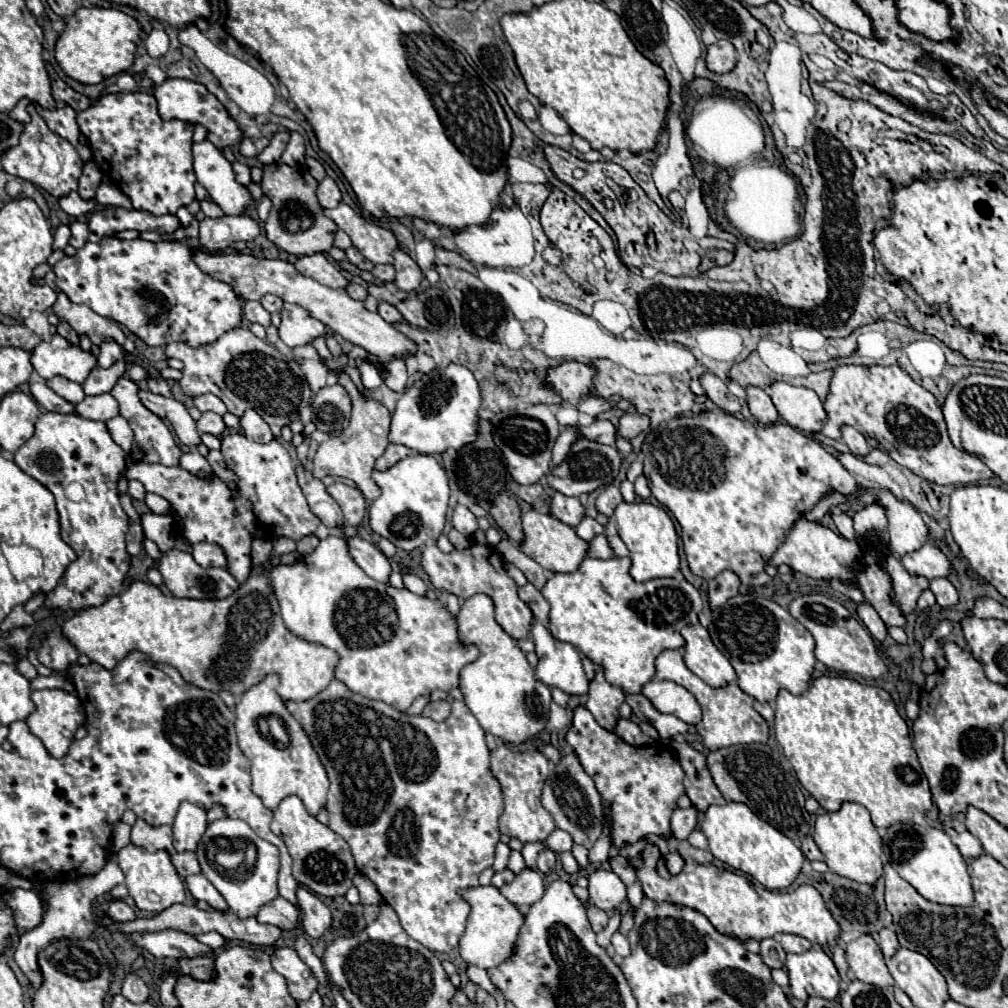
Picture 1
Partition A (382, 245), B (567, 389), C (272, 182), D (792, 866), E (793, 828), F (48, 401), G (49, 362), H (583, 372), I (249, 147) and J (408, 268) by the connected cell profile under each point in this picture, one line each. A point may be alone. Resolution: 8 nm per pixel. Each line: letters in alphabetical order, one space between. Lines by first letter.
A
B H
C
D
E
F
G
I
J

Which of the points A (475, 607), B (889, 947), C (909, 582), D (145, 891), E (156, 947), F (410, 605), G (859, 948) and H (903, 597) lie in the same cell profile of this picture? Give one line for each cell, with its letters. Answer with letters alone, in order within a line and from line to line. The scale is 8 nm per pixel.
A
B
C H
D
E
F
G

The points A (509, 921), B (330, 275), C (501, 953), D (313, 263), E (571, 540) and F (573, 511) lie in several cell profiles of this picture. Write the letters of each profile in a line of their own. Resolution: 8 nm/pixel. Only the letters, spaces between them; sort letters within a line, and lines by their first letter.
A C
B D
E
F

